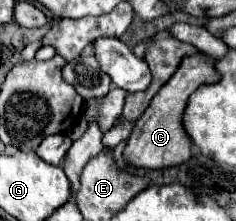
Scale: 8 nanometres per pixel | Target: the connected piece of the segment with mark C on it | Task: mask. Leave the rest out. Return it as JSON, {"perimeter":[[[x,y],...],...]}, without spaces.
{"perimeter":[[[200,53],[200,57],[186,57],[174,77],[170,77],[170,81],[162,85],[162,89],[150,101],[148,109],[134,123],[132,135],[126,141],[124,161],[138,169],[166,169],[186,163],[190,159],[192,143],[182,127],[182,111],[186,107],[188,97],[198,89],[198,85],[214,81],[218,81],[218,75],[214,71],[214,61],[208,55]]]}

